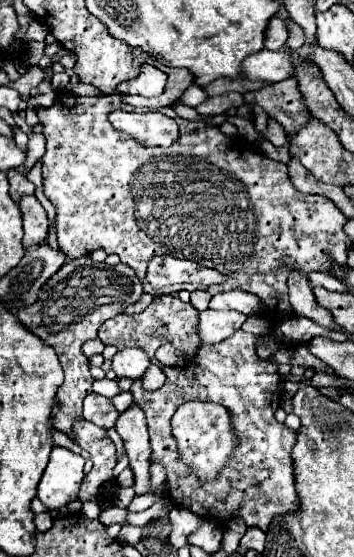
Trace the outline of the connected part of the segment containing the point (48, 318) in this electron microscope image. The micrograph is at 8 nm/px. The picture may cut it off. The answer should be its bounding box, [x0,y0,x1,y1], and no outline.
[17,256,143,434]

